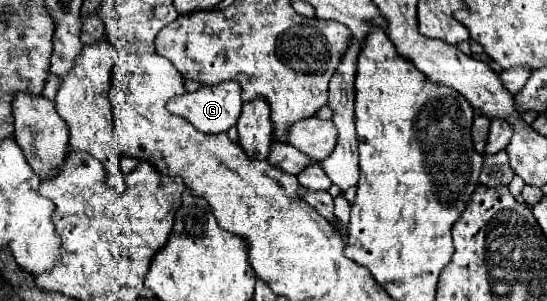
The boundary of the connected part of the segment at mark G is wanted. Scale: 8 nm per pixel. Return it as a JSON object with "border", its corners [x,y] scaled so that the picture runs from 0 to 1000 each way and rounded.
{"border":[[[406,269],[391,289],[369,289],[355,309],[318,322],[307,342],[307,362],[318,382],[329,382],[340,402],[347,402],[362,435],[380,442],[380,449],[395,449],[395,442],[413,442],[420,422],[431,415],[439,369],[442,369],[442,322],[439,316],[442,316],[442,302],[439,302],[439,282],[431,269]]]}

